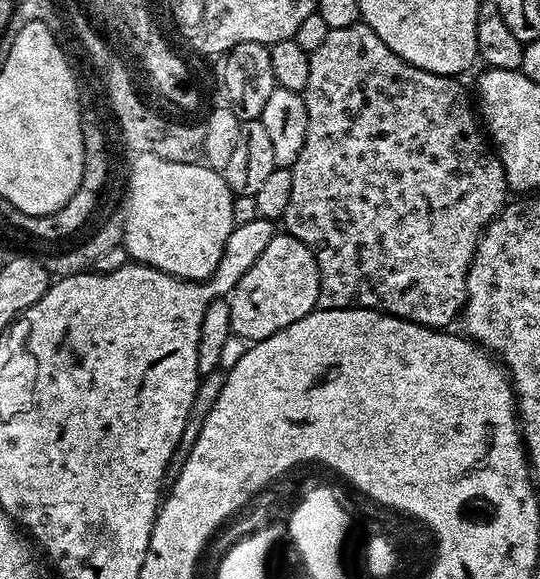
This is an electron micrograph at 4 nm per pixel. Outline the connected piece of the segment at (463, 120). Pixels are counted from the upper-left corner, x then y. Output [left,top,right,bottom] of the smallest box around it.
[283,21,507,328]

